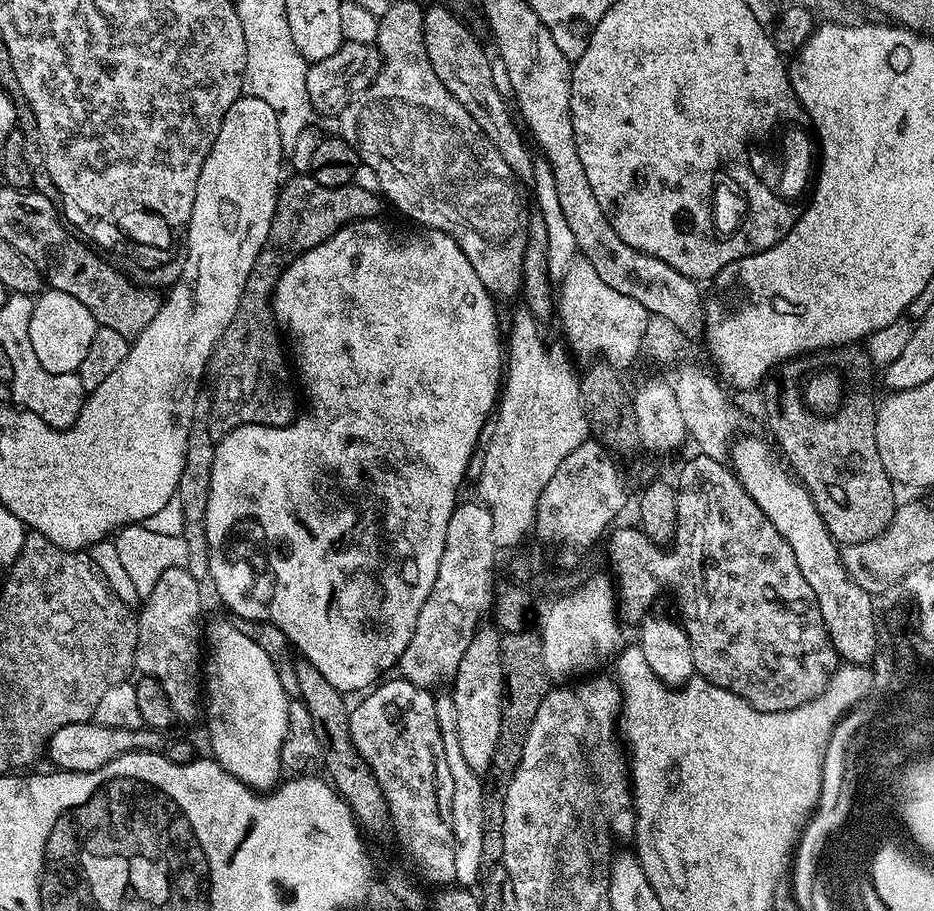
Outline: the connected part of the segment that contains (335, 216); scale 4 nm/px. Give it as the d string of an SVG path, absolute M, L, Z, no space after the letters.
M304 174L304 176L292 176L283 181L280 189L280 195L276 198L276 213L272 219L272 225L270 226L270 234L266 238L263 250L258 254L258 258L254 258L254 266L250 270L250 278L246 278L246 286L242 290L242 298L240 299L240 305L238 310L234 314L234 318L230 322L230 326L226 326L226 330L221 334L220 340L214 346L212 356L208 359L208 367L206 369L207 383L212 383L212 412L210 408L210 419L207 421L206 427L208 433L213 438L219 438L225 436L230 430L234 430L238 426L243 424L261 424L262 426L270 426L271 428L285 428L288 424L291 424L298 415L298 409L296 409L296 396L292 393L292 384L288 380L284 380L284 352L280 349L280 340L282 341L282 333L277 325L276 318L272 314L272 295L276 289L276 283L280 275L285 272L288 265L294 263L298 257L300 257L306 250L310 250L314 246L318 246L322 242L326 242L326 238L330 238L340 228L344 228L347 224L351 224L353 220L370 220L381 215L380 204L382 200L375 191L371 192L368 188L363 188L360 182L353 182L350 184L343 184L342 186L322 186L322 182L315 180L312 175Z

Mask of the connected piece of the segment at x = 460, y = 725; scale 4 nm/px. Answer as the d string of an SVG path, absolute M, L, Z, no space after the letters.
M481 626L476 629L458 670L450 681L452 687L452 720L456 723L454 737L459 741L463 757L471 770L484 774L492 767L494 750L498 750L498 733L502 731L504 713L504 671L500 641L502 633L496 626Z

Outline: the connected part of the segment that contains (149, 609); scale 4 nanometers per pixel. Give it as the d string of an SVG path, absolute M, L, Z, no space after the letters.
M187 567L171 568L160 575L154 590L143 597L138 608L135 671L160 683L180 722L202 716L200 588L201 581L191 576Z

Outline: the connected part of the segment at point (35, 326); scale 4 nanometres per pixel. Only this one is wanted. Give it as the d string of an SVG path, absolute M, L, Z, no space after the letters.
M48 288L41 291L35 297L30 314L30 346L34 346L34 354L38 357L38 362L50 370L50 374L76 374L79 373L82 366L82 358L86 358L86 349L90 347L90 341L94 338L98 325L94 314L74 294L62 294L62 290L57 288Z

